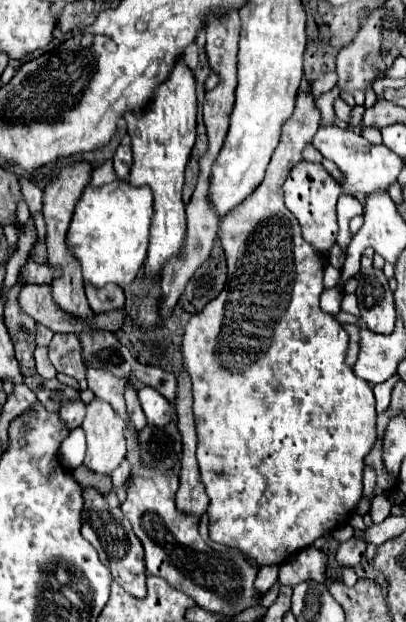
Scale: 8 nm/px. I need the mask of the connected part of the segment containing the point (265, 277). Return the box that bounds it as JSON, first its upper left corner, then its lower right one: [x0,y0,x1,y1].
[182,93,376,565]

